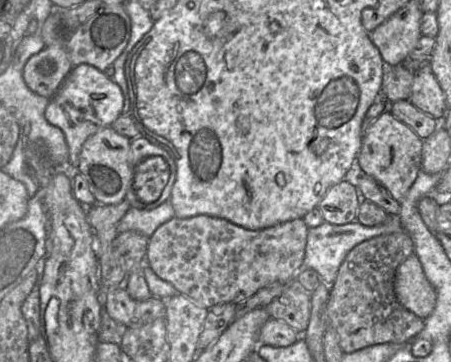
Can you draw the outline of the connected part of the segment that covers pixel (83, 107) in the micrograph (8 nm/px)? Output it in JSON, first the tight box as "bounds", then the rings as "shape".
{"bounds":[45,63,124,206],"shape":[[[87,63],[73,66],[70,74],[45,110],[47,121],[60,128],[69,150],[69,164],[66,171],[72,174],[73,195],[84,206],[96,204],[85,177],[77,171],[79,155],[88,137],[102,128],[109,127],[122,114],[124,97],[119,85],[109,76]]]}

